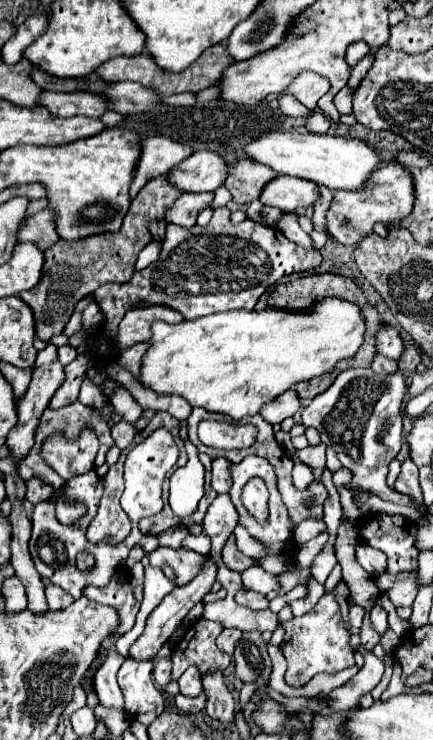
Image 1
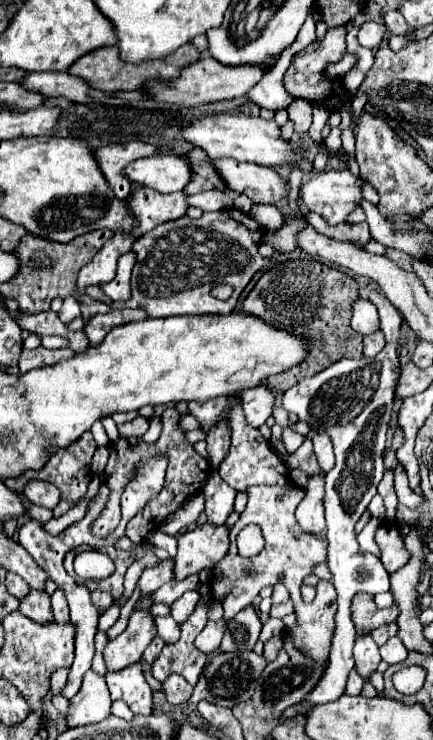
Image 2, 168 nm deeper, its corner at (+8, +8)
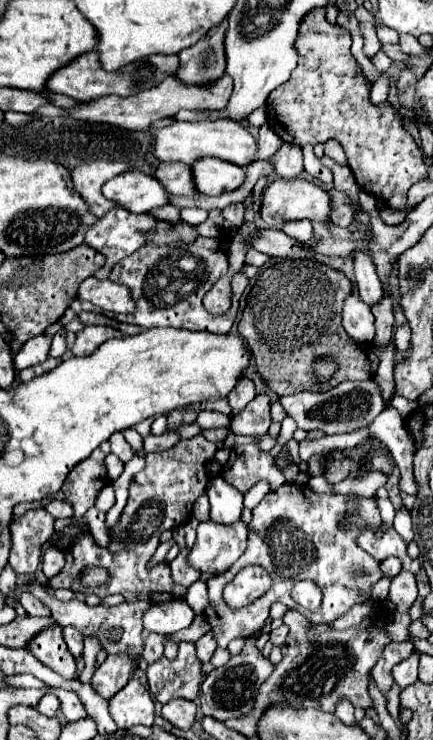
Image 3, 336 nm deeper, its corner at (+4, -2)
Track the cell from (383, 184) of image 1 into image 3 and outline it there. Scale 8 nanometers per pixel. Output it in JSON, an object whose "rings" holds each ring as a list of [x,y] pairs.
{"rings":[[[276,179],[268,183],[268,187],[262,191],[262,219],[270,229],[280,229],[286,221],[330,221],[330,211],[332,211],[332,199],[326,189],[320,185],[306,181],[306,179]]]}

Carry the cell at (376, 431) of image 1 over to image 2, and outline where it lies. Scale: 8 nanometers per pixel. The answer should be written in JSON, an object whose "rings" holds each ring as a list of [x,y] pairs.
{"rings":[[[378,289],[370,291],[368,299],[378,309],[380,329],[386,331],[386,347],[376,357],[368,357],[368,359],[362,357],[358,361],[354,361],[354,359],[340,359],[338,363],[330,365],[328,369],[324,369],[324,371],[320,371],[320,373],[316,373],[312,377],[304,377],[302,381],[298,381],[294,387],[284,391],[284,395],[282,395],[282,407],[288,413],[296,415],[300,421],[306,421],[316,431],[322,431],[322,433],[330,435],[332,441],[334,441],[334,453],[336,453],[336,465],[334,465],[334,469],[330,473],[326,473],[324,515],[326,515],[326,529],[328,529],[326,531],[326,537],[328,537],[328,567],[332,571],[332,583],[334,583],[334,587],[338,591],[338,613],[336,613],[336,631],[334,631],[334,639],[332,639],[328,667],[326,667],[322,679],[318,681],[316,689],[312,689],[306,695],[306,699],[310,699],[310,703],[330,703],[330,701],[336,701],[336,699],[340,699],[344,695],[348,673],[354,667],[352,647],[354,647],[354,639],[356,639],[356,629],[354,629],[354,623],[350,619],[350,599],[356,593],[360,593],[360,591],[368,591],[368,587],[369,594],[373,596],[387,592],[390,589],[388,571],[384,569],[382,561],[376,555],[364,553],[358,547],[354,525],[362,517],[362,513],[366,511],[370,499],[376,495],[376,487],[382,481],[382,473],[384,473],[382,451],[384,451],[384,443],[386,443],[386,431],[388,431],[388,425],[390,425],[396,381],[398,381],[398,375],[400,375],[400,361],[398,361],[398,347],[400,347],[400,343],[398,341],[400,341],[402,317],[400,317],[400,311],[396,307],[392,307],[392,303]]]}

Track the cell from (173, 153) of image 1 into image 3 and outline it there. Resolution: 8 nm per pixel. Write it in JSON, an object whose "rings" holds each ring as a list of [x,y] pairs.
{"rings":[[[92,161],[82,163],[80,167],[72,169],[72,181],[76,183],[76,191],[84,195],[86,203],[92,205],[92,213],[102,217],[112,207],[116,207],[114,201],[106,199],[102,193],[102,185],[110,181],[112,177],[130,171],[132,165],[128,161]]]}

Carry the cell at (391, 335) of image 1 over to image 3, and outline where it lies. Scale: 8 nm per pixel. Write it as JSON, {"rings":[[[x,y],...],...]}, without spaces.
{"rings":[[[350,295],[344,301],[344,311],[342,311],[342,325],[346,333],[360,341],[360,343],[370,343],[374,339],[374,315],[372,309],[366,303],[360,303],[358,295]]]}

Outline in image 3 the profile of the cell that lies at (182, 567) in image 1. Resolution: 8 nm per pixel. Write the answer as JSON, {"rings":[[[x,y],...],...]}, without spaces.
{"rings":[[[30,575],[26,579],[26,587],[28,591],[38,597],[50,611],[52,611],[52,619],[56,619],[58,625],[74,625],[84,637],[90,637],[90,635],[98,635],[100,641],[102,641],[102,647],[112,655],[112,653],[130,653],[134,659],[138,659],[142,655],[142,617],[144,613],[148,611],[148,607],[154,605],[152,599],[138,599],[134,603],[120,603],[116,607],[104,607],[104,605],[98,605],[98,607],[88,607],[84,601],[78,601],[78,599],[72,599],[68,603],[60,603],[54,593],[48,589],[48,585],[44,585],[36,575]]]}

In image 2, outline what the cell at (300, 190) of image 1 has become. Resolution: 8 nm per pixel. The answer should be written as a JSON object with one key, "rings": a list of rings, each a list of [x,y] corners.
{"rings":[[[228,157],[212,161],[212,165],[216,165],[216,171],[224,177],[228,189],[246,193],[254,203],[276,203],[286,195],[286,183],[274,169],[232,161]]]}

